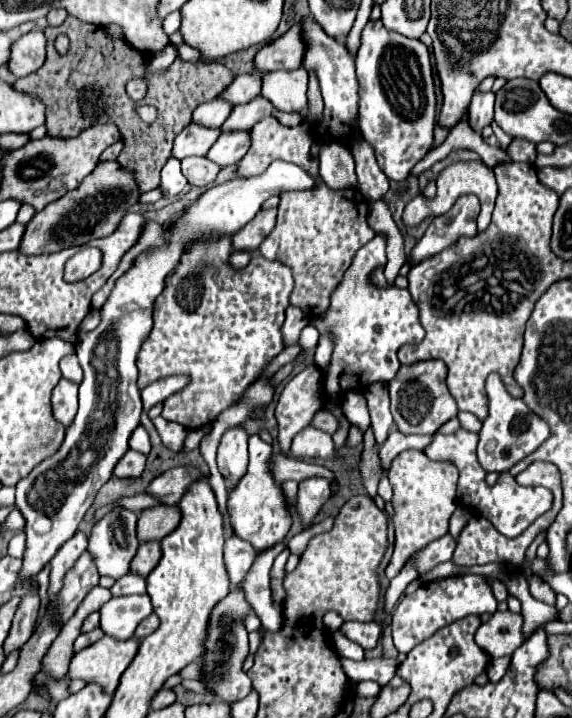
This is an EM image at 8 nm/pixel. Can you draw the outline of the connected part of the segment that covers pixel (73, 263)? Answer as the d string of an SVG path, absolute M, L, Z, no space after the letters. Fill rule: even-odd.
M85 248L77 252L73 258L67 260L65 264L65 280L67 282L77 282L87 276L91 276L101 266L101 252L95 248Z

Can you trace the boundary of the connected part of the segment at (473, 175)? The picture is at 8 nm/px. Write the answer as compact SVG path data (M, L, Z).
M459 160L449 164L441 170L437 176L437 194L433 198L427 198L423 194L417 194L403 210L403 224L413 228L419 226L425 218L441 216L451 210L451 206L457 202L463 194L475 194L481 202L481 214L479 214L479 232L485 232L485 228L491 224L491 212L493 212L495 199L497 197L497 182L493 170L483 160Z

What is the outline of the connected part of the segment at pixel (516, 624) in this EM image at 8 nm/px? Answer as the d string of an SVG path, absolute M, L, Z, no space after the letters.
M495 612L489 622L481 624L475 634L475 642L492 659L511 656L524 642L522 632L523 618L513 612Z

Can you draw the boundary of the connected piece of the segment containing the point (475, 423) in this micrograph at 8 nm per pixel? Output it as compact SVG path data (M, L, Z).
M459 412L457 418L461 422L461 428L471 430L471 432L479 432L481 430L481 420L477 416L473 416L471 412Z

